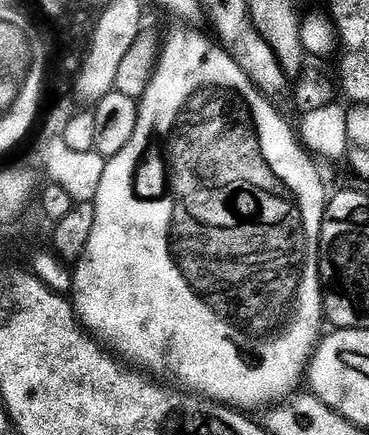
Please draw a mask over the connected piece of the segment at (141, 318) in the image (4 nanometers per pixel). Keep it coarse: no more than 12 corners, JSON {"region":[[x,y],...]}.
{"region":[[211,35],[107,157],[77,320],[237,410],[326,328],[317,161]]}

